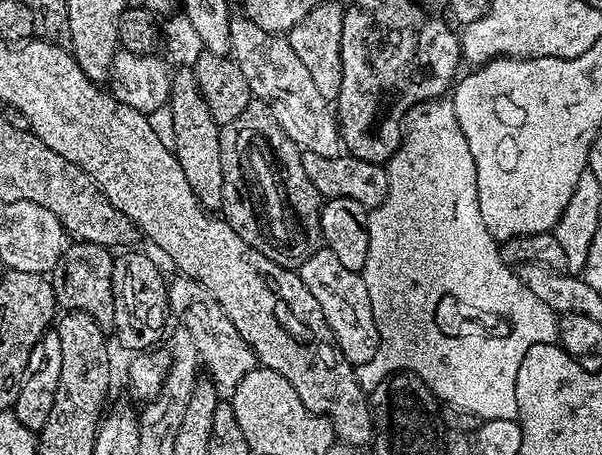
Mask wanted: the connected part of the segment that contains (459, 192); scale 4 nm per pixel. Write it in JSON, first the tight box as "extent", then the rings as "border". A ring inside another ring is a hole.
{"extent":[358,100,558,421],"border":[[[429,100],[416,115],[417,117],[409,125],[407,122],[406,132],[395,150],[395,156],[387,162],[388,198],[380,205],[375,206],[368,214],[368,254],[366,255],[362,276],[366,283],[366,291],[370,295],[370,303],[374,311],[374,323],[378,327],[380,342],[374,359],[370,359],[366,364],[359,366],[358,380],[360,386],[368,391],[371,390],[371,385],[381,384],[380,386],[383,386],[385,384],[385,382],[383,383],[384,377],[390,376],[395,369],[409,369],[410,372],[417,373],[432,388],[434,396],[441,397],[446,404],[453,405],[454,408],[461,409],[464,413],[469,413],[470,416],[476,417],[475,419],[480,421],[510,419],[514,421],[518,418],[518,395],[516,394],[518,367],[522,367],[522,359],[526,355],[526,351],[530,351],[530,347],[551,345],[557,340],[558,314],[555,309],[552,309],[546,303],[537,301],[534,291],[530,291],[521,283],[513,266],[507,265],[502,259],[500,245],[496,238],[490,235],[486,223],[482,223],[482,211],[478,207],[474,155],[470,155],[466,135],[462,135],[462,131],[458,127],[458,119],[454,115],[451,100]],[[496,297],[520,297],[516,309],[504,309],[500,313],[502,320],[509,321],[512,324],[509,329],[499,329],[496,326],[496,313],[492,310],[496,305]]]}

